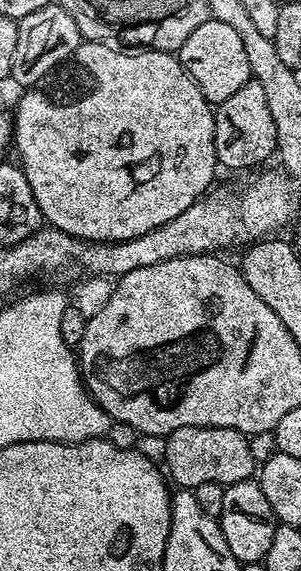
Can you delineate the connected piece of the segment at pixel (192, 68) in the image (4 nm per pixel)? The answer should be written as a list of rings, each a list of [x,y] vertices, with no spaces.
[[[211,18],[204,22],[204,26],[196,26],[196,30],[188,34],[184,46],[178,48],[176,55],[192,82],[196,82],[200,94],[204,94],[204,98],[212,106],[232,98],[232,94],[236,94],[240,86],[252,79],[244,42],[240,42],[240,34],[236,34],[236,30],[232,30],[228,22]]]

